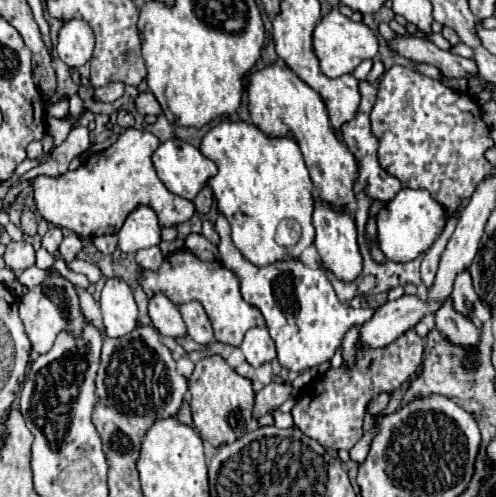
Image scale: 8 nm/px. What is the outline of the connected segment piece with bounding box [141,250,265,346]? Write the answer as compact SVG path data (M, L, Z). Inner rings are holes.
M187 250L171 254L167 260L163 260L163 264L157 272L143 270L141 284L143 284L143 290L147 296L163 292L173 304L199 300L213 324L215 338L219 342L225 342L231 346L239 346L249 328L265 324L261 312L241 298L239 280L231 270L223 268L223 264L219 264L219 262L201 262L201 260L197 260L197 256L193 256Z

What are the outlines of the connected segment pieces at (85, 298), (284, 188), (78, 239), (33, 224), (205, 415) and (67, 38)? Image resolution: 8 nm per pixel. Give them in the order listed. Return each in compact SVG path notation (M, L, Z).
M75 286L75 290L77 290L77 294L79 294L79 302L81 302L81 312L83 312L83 316L87 316L93 324L99 324L99 328L103 328L101 310L99 310L99 304L95 302L95 298L93 298L85 288Z
M221 120L203 136L199 150L217 164L217 174L209 178L209 188L217 200L219 214L223 214L231 226L233 244L251 264L267 266L289 256L287 248L281 248L273 240L283 218L295 218L303 228L297 256L313 242L313 184L295 140L287 136L271 138L255 124L243 120Z
M69 234L69 236L63 238L63 242L59 246L59 252L64 261L71 262L71 260L76 258L78 252L85 244L91 244L91 238L83 238L83 236L77 236L77 234Z
M23 208L23 214L21 214L21 230L25 234L37 234L37 220L35 220L33 210L29 210L29 208Z
M205 356L195 364L195 370L189 378L191 392L191 414L193 424L197 426L203 440L213 446L223 446L237 440L243 432L249 430L253 420L253 386L251 380L239 376L221 356Z
M69 20L63 24L59 32L57 54L67 66L79 68L87 64L93 56L93 48L95 48L93 32L83 20Z

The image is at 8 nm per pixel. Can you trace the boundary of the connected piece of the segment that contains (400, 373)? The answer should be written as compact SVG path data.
M407 330L405 336L399 336L393 344L383 346L383 348L369 348L361 342L357 342L357 354L355 354L355 362L353 366L349 366L347 362L343 362L341 368L329 368L323 378L321 378L321 388L323 392L305 392L297 402L295 408L291 410L291 416L295 420L295 426L309 438L317 440L323 448L327 450L351 450L359 438L363 436L363 418L365 418L365 410L367 404L371 402L371 398L383 394L383 392L393 392L395 388L399 388L421 364L423 360L423 350L425 350L425 338L419 336L415 330Z

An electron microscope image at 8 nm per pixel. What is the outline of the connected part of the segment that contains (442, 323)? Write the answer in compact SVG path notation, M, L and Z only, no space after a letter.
M451 302L439 308L439 312L435 312L435 320L437 320L437 330L447 342L465 348L467 358L463 360L463 368L475 370L477 364L473 356L479 352L479 330L475 328L475 324L469 322L465 316L459 316L459 312L451 308Z

